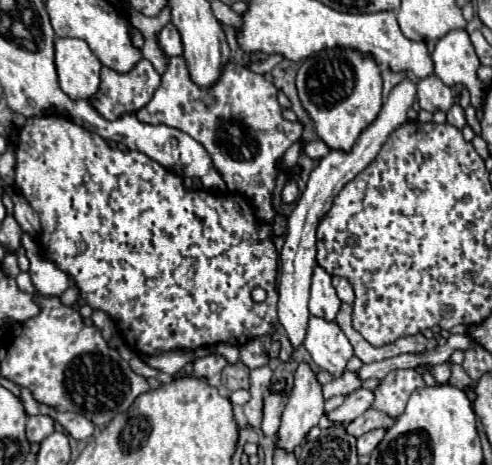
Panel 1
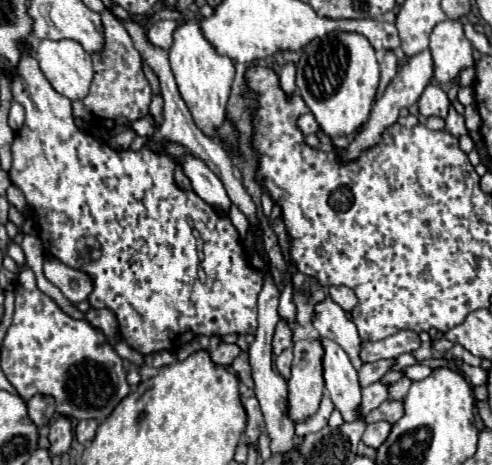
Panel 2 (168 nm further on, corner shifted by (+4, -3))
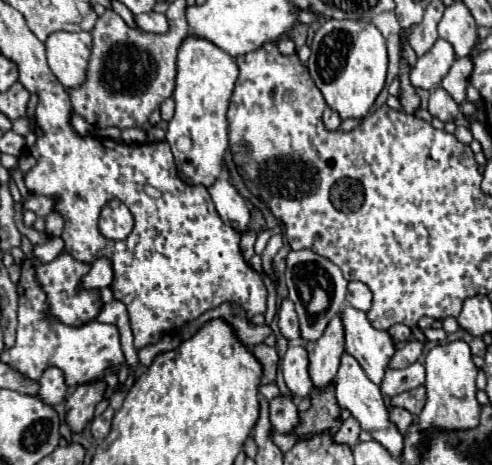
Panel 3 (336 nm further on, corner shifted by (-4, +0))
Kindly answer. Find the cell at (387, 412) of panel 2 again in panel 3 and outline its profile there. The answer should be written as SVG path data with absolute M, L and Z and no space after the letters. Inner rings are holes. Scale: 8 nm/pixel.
M420 385L416 389L410 389L410 391L404 391L396 397L392 397L392 405L404 407L404 409L408 409L410 413L414 413L418 417L420 409L424 409L424 397L426 397L426 389Z

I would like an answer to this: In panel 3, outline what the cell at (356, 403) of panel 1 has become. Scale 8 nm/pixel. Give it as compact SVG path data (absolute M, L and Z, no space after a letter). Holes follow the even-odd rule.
M412 363L406 369L388 369L380 391L388 397L394 397L402 391L410 391L420 385L424 385L424 365Z

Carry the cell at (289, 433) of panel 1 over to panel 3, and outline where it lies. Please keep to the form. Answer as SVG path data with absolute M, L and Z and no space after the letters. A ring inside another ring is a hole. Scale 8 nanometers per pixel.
M336 315L324 335L306 345L310 355L310 377L316 387L326 387L336 377L336 369L340 367L340 357L344 353L344 325L340 325L340 315Z

